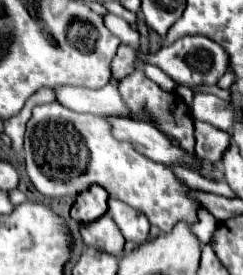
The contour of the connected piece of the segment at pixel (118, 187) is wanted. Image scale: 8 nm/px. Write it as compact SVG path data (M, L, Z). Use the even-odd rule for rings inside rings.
M48 103L38 105L28 121L26 137L24 137L24 159L26 159L26 173L34 187L46 195L46 197L78 197L80 193L88 191L92 185L100 185L108 191L112 199L118 199L132 209L144 213L150 221L150 225L158 227L160 233L170 233L176 223L194 225L198 223L198 209L204 205L198 199L190 197L190 187L178 179L168 167L158 165L150 161L146 155L138 153L134 145L128 141L120 141L112 135L112 125L102 119L88 113L76 113L66 109L60 103Z

